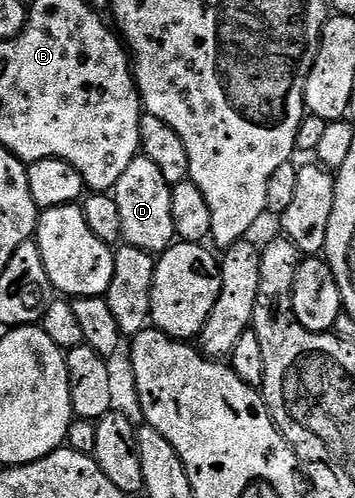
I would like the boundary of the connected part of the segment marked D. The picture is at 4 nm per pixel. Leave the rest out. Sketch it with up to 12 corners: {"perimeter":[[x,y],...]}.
{"perimeter":[[139,154],[112,190],[122,240],[175,243],[171,187]]}

